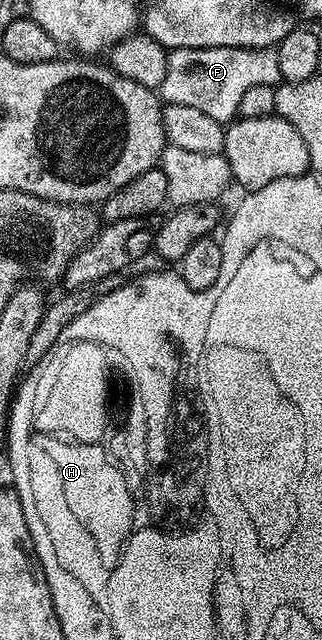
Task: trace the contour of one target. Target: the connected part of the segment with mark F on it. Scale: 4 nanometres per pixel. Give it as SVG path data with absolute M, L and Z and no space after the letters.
M202 47L201 49L169 49L166 79L158 93L167 104L195 107L228 123L238 114L238 103L249 87L276 85L281 80L275 48L243 49L242 47Z

